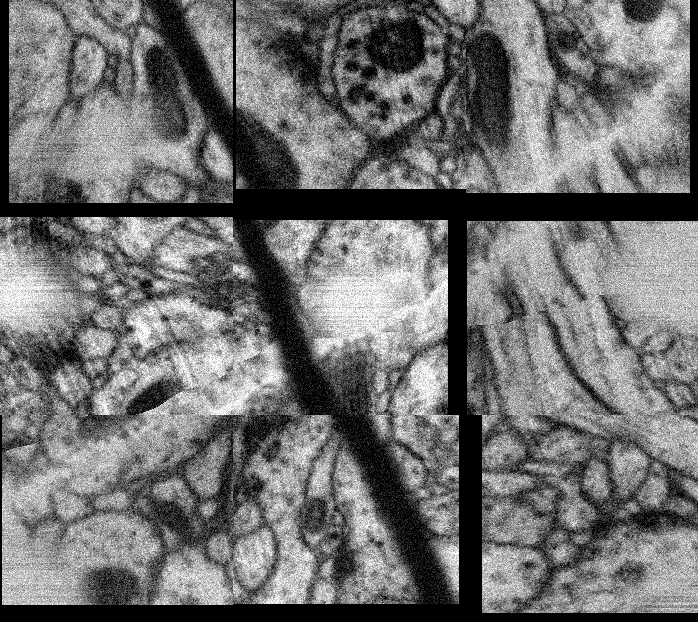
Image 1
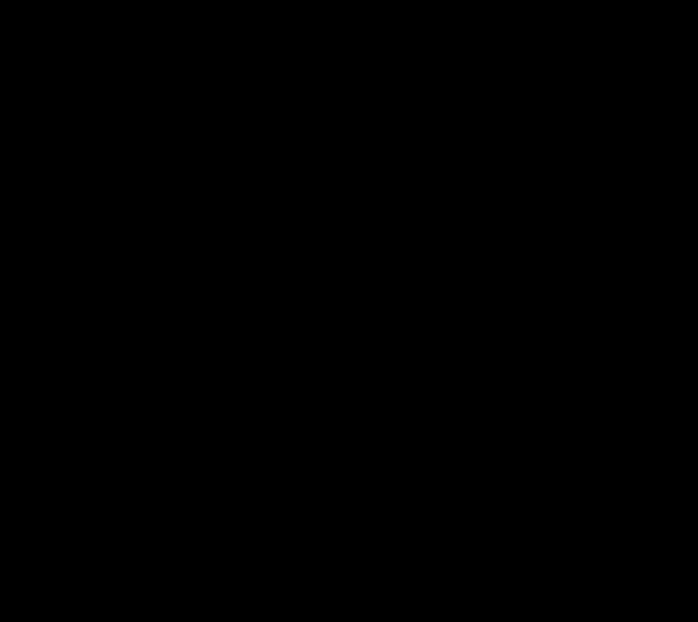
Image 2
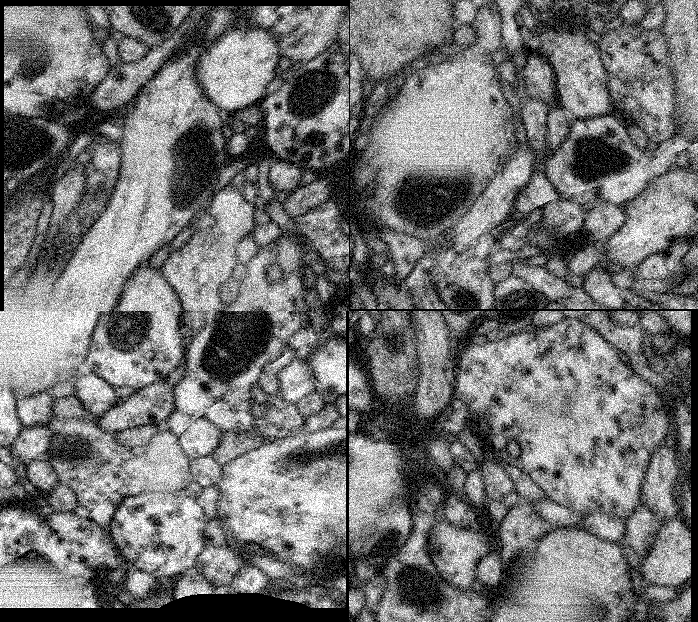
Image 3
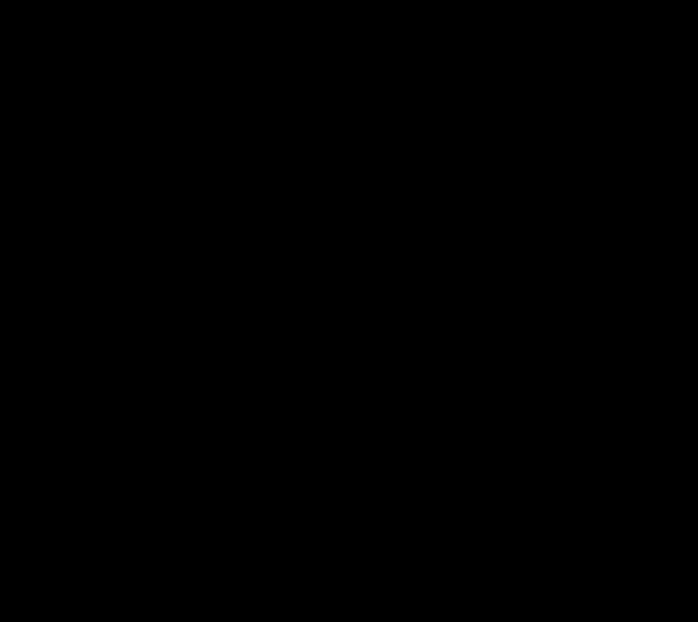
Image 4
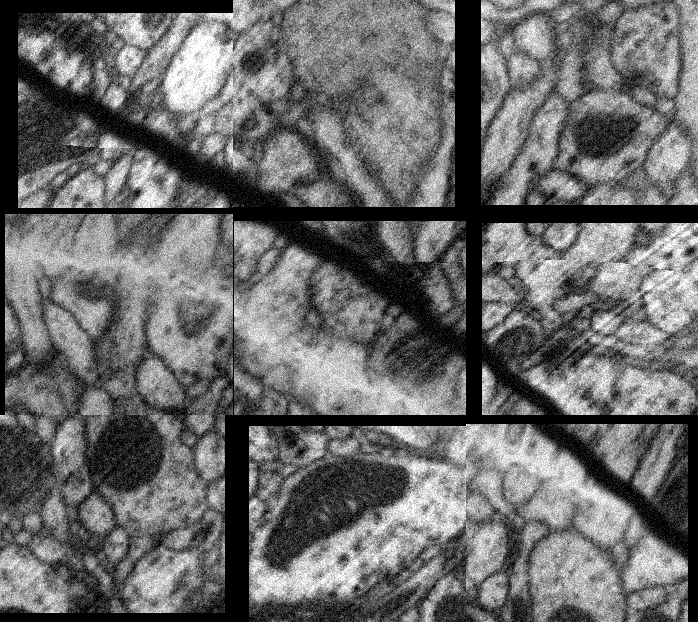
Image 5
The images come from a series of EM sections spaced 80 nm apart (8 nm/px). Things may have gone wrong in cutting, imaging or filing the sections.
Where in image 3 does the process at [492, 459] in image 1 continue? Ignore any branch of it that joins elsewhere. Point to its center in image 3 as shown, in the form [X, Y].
[96, 395]

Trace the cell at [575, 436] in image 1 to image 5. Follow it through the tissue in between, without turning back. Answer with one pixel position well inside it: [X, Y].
[94, 410]

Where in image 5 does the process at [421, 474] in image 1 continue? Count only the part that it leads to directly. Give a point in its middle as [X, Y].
[212, 454]

